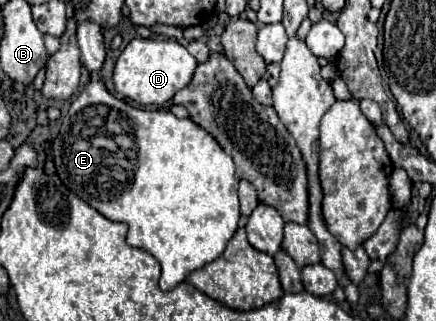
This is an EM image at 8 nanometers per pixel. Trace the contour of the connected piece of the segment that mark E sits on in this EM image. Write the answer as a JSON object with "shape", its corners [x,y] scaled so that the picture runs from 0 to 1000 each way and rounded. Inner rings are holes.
{"shape":[[[188,69],[179,81],[179,137],[188,156],[188,199],[206,218],[206,262],[170,305],[142,374],[138,417],[124,430],[119,474],[128,542],[151,586],[248,685],[284,692],[294,704],[289,754],[344,785],[367,816],[367,897],[394,903],[422,879],[436,847],[505,804],[546,710],[550,648],[537,498],[463,393],[445,386],[436,368],[413,374],[394,349],[307,336],[284,312],[261,305],[225,237],[243,174],[229,81],[216,69]]]}

